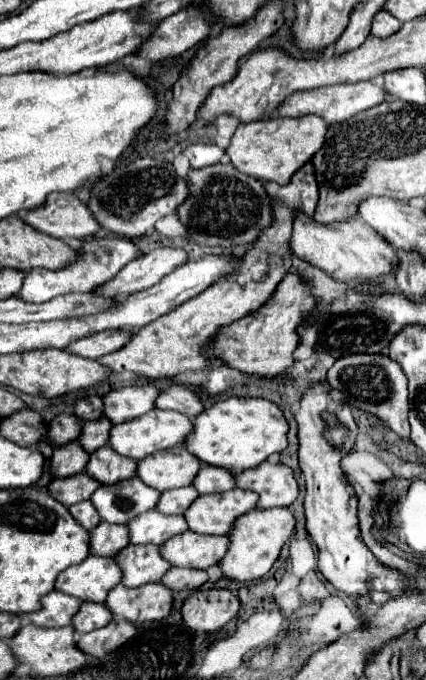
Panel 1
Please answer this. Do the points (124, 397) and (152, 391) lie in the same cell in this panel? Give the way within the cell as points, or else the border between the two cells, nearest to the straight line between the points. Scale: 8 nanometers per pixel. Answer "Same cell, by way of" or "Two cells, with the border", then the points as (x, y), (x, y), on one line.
Same cell, by way of (141, 397)

